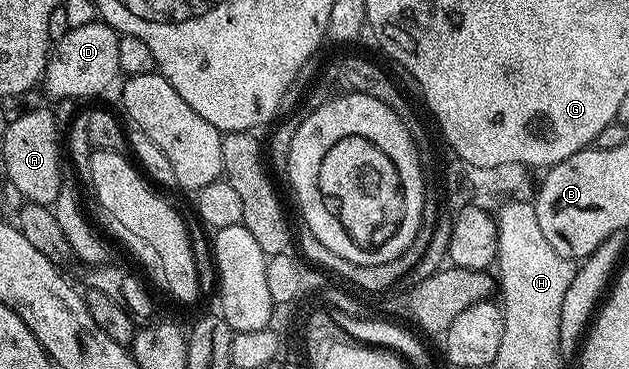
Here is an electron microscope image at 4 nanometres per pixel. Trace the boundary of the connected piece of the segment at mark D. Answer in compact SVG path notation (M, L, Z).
M96 18L89 26L68 28L65 38L61 38L50 53L47 70L41 81L49 95L56 101L71 99L82 101L82 96L99 96L121 73L117 62L117 46L120 33Z

